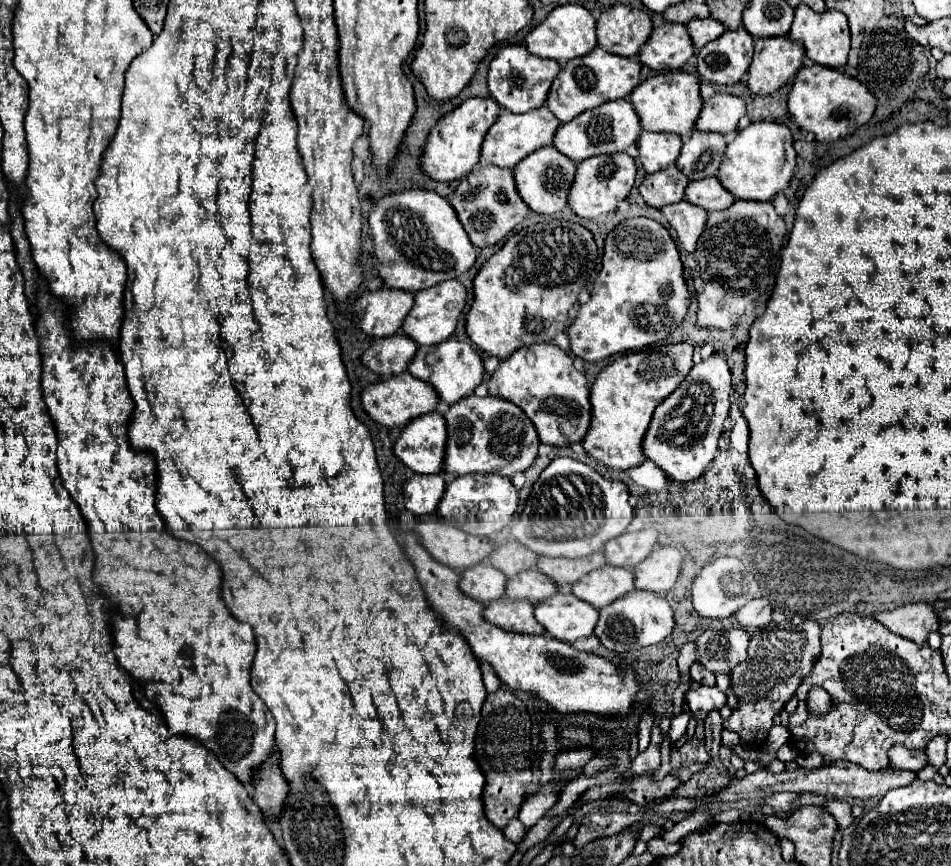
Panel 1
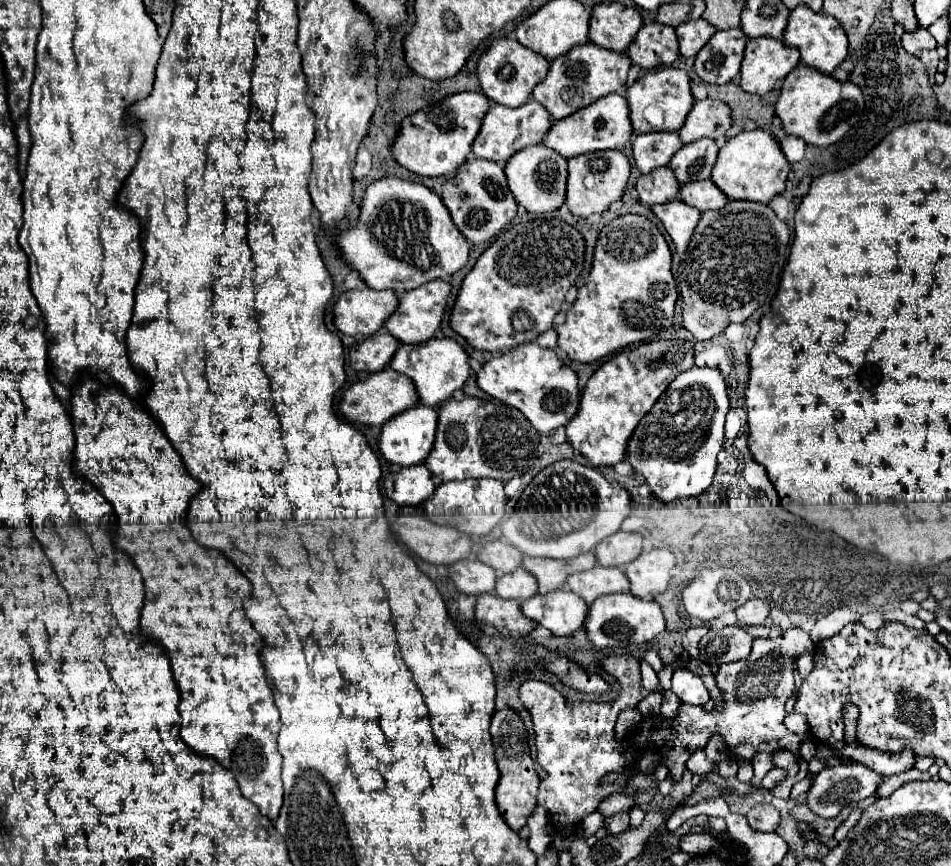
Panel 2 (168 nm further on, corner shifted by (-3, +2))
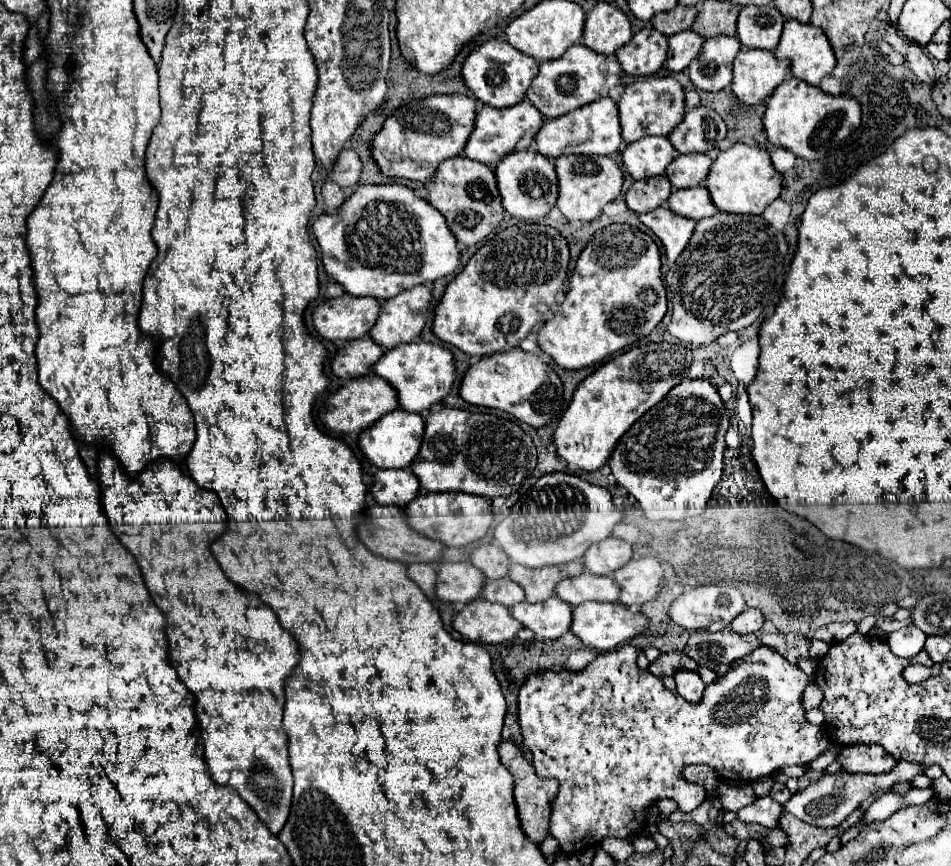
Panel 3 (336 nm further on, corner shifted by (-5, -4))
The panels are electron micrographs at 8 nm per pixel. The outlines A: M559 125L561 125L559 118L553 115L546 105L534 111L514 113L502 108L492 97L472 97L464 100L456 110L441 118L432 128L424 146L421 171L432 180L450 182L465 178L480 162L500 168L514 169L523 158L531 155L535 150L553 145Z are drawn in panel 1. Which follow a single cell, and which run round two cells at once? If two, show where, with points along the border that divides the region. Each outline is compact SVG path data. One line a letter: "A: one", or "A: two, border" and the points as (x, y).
A: two, border (502, 108), (497, 119), (488, 128), (480, 148), (479, 159), (481, 161)

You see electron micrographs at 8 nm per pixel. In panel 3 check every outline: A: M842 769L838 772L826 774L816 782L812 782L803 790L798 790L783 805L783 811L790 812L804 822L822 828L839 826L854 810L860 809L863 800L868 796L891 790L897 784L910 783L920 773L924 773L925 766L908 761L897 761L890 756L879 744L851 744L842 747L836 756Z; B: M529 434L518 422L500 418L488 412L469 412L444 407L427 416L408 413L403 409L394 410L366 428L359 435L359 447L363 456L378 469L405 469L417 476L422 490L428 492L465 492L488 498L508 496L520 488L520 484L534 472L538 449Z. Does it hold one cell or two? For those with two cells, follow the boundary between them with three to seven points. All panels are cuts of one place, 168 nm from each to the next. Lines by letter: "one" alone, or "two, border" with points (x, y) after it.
A: two, border (897, 761), (889, 771), (876, 774), (852, 772), (842, 769)
B: two, border (426, 416), (419, 450), (415, 458), (408, 465), (409, 467)

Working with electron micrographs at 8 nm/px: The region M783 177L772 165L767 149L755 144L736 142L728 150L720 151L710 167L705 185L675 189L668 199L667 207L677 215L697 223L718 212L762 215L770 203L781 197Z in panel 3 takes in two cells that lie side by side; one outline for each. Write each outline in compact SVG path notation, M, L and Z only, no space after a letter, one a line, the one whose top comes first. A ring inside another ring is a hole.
M745 142L733 143L728 150L720 151L706 178L712 202L719 212L762 215L770 203L781 197L783 175L772 165L769 152L759 145Z
M705 185L675 189L668 199L667 207L677 215L685 216L685 219L695 220L697 223L702 218L712 217L719 212Z

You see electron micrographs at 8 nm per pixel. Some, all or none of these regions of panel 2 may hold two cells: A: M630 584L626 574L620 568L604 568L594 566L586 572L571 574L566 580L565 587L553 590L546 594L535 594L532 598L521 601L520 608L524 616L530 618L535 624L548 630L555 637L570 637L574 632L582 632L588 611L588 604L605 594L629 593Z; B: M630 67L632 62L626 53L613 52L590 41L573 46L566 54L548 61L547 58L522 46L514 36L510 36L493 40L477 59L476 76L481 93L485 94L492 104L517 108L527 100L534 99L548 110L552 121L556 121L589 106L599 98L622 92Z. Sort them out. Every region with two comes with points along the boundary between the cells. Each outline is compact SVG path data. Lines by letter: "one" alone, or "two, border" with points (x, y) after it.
A: two, border (564, 589), (568, 589), (588, 603)
B: two, border (549, 61), (545, 76), (530, 91), (531, 98)

